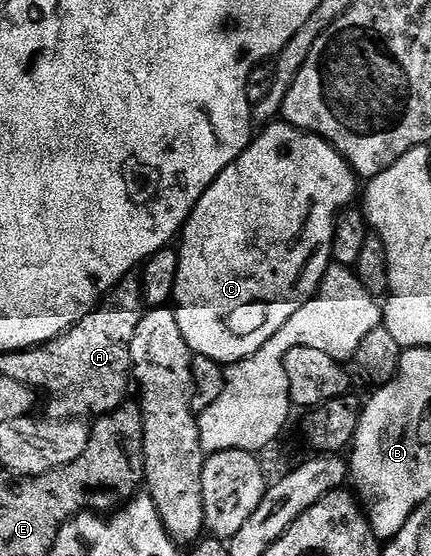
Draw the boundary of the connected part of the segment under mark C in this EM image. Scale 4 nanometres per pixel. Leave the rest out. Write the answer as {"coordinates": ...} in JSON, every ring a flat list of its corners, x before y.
{"coordinates":[[286,121,268,123,260,131,205,189,177,239,179,264,173,296,177,325,192,356,209,357,224,365,257,353,301,305,314,297,332,262,335,219,357,199,355,172,320,135,310,135]]}

